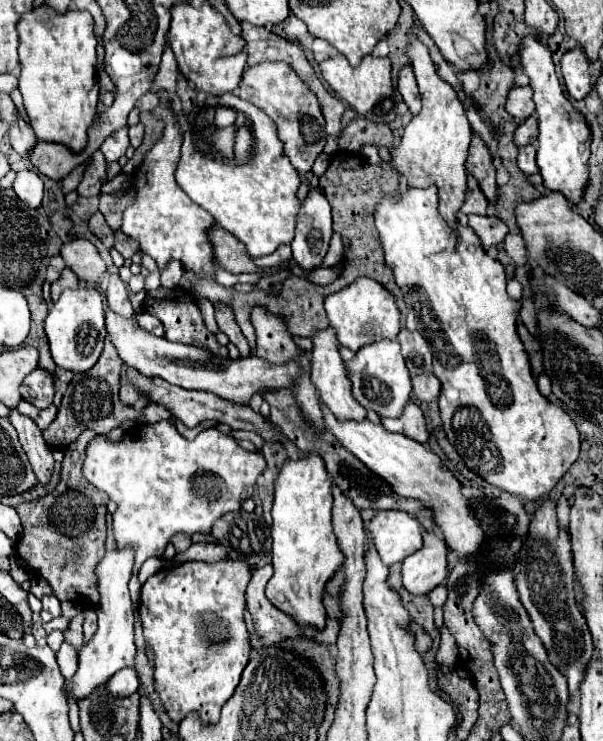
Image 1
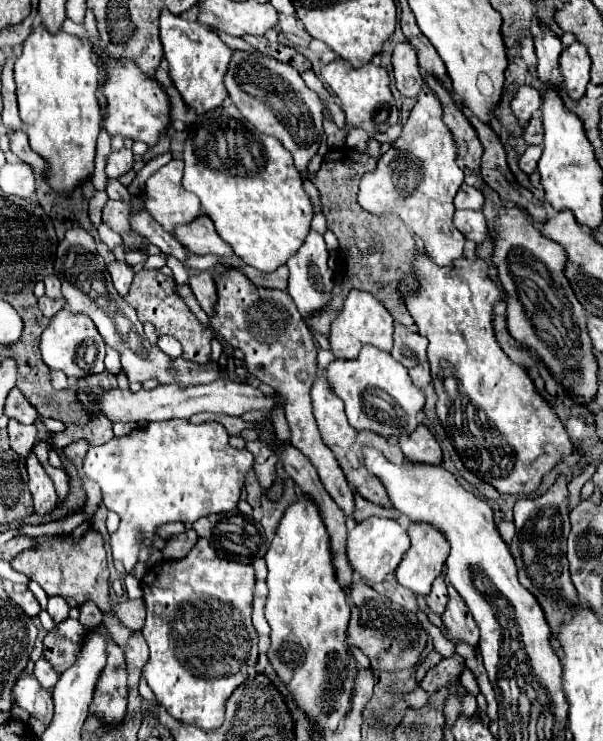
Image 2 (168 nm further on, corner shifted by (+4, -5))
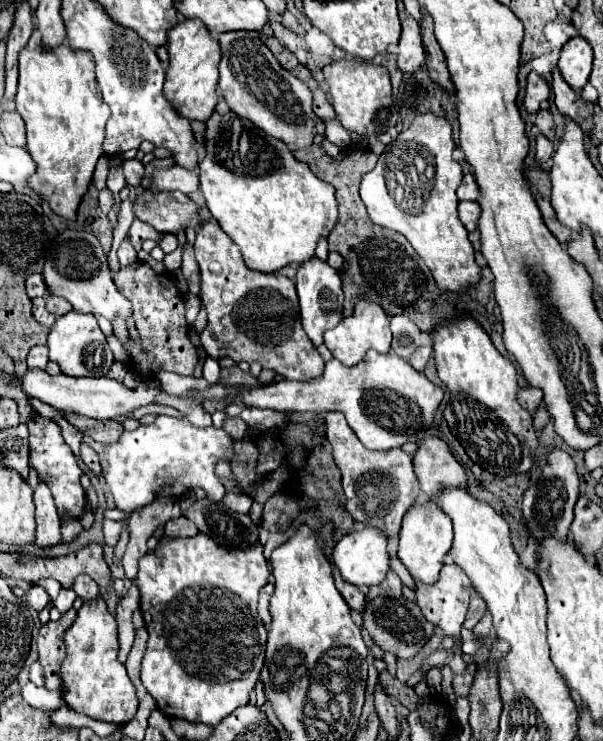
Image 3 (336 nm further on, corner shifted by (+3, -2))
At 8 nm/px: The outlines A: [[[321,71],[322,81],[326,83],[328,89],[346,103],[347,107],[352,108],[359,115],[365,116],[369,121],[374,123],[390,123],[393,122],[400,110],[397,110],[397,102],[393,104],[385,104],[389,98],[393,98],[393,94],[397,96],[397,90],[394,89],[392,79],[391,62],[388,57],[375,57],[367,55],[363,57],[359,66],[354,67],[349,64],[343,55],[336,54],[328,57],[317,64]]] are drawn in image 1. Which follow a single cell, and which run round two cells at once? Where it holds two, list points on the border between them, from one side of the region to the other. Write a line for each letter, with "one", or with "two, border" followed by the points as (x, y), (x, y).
A: one

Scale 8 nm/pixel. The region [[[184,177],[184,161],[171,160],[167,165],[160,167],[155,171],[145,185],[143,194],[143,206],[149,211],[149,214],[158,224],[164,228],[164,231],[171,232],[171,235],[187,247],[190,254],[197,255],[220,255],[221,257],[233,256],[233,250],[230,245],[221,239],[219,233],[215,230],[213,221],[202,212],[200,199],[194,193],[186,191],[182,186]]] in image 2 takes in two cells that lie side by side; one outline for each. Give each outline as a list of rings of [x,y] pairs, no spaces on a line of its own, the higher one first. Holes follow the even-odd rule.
[[[171,160],[167,165],[163,165],[158,171],[155,171],[145,185],[145,192],[142,197],[143,206],[149,211],[152,220],[161,224],[166,232],[173,232],[176,226],[193,222],[193,219],[196,219],[202,210],[197,195],[183,188],[183,177],[184,161]]]
[[[202,211],[196,219],[193,219],[193,222],[176,226],[171,235],[183,247],[187,247],[190,254],[213,254],[227,258],[233,256],[230,245],[221,239],[221,236],[215,230],[213,221]]]

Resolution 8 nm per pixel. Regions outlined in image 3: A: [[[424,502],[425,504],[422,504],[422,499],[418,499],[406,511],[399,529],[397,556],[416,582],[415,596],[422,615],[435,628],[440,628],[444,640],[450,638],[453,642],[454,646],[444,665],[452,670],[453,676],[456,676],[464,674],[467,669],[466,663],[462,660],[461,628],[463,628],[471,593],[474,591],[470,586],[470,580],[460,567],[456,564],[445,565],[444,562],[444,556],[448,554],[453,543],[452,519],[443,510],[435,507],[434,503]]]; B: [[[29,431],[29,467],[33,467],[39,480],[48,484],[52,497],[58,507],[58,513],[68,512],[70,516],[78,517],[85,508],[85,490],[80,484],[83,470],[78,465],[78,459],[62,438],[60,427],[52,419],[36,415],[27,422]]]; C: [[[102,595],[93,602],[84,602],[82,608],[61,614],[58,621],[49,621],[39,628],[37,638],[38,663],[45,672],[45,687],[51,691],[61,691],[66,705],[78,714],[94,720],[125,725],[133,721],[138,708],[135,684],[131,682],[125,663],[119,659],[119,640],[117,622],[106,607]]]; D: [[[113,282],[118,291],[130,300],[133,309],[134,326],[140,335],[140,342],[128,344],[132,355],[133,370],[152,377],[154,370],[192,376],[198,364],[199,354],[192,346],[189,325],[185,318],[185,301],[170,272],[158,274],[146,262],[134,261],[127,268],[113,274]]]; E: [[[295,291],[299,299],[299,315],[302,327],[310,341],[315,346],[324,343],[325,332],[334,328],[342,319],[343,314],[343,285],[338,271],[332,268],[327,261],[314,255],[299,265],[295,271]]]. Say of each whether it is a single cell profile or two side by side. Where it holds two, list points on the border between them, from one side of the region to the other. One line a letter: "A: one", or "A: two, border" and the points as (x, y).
A: two, border (444, 564), (439, 570), (438, 578), (434, 583), (428, 584), (415, 581)
B: one
C: two, border (77, 611), (63, 637), (65, 658), (58, 670), (62, 682), (61, 691)
D: one
E: one

